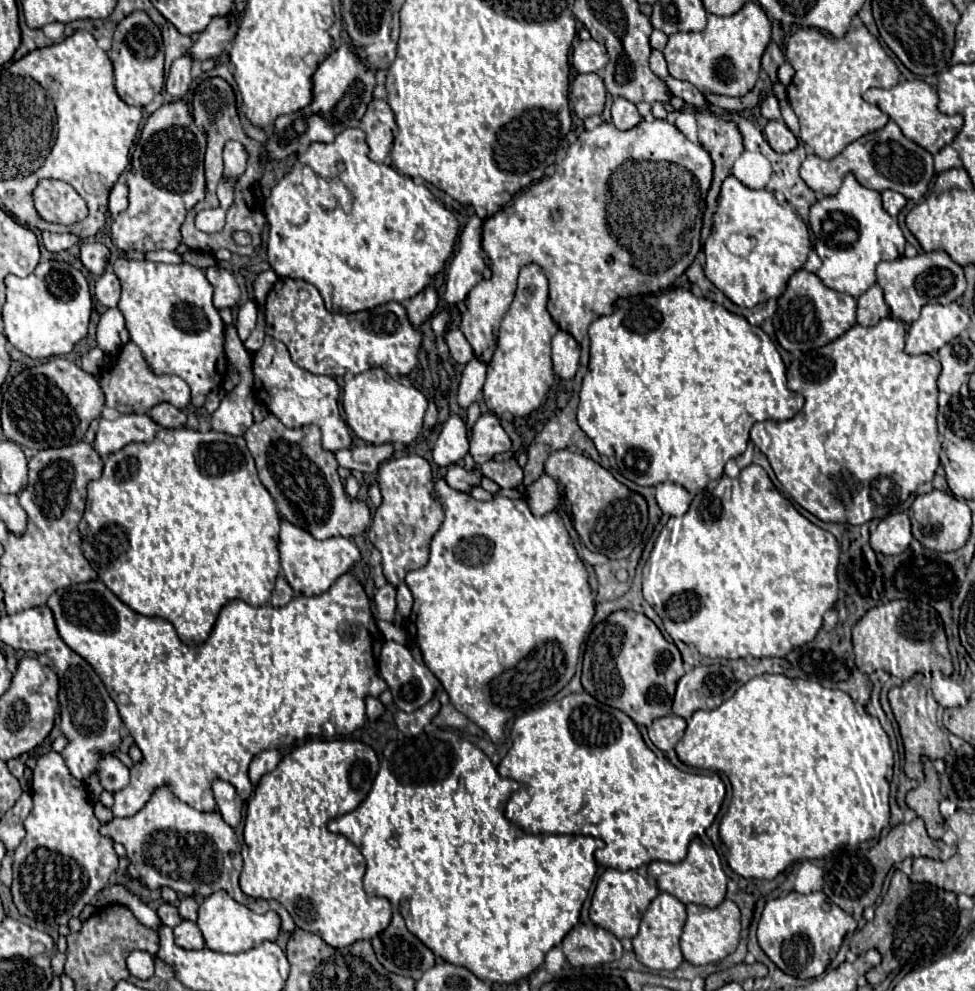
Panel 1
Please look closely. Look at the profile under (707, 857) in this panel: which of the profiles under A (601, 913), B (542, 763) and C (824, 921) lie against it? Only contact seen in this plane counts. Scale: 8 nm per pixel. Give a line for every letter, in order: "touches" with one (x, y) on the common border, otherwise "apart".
A: touches (650, 883)
B: touches (686, 853)
C: apart

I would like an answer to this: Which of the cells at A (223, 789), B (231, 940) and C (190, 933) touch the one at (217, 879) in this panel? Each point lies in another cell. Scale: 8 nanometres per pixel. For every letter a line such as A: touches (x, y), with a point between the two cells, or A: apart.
A: touches (223, 818)
B: touches (246, 905)
C: apart

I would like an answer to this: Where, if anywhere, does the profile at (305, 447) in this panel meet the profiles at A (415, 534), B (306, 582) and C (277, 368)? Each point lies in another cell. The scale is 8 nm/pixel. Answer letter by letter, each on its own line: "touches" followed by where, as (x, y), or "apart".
A: touches (370, 520)
B: touches (309, 531)
C: touches (304, 425)

